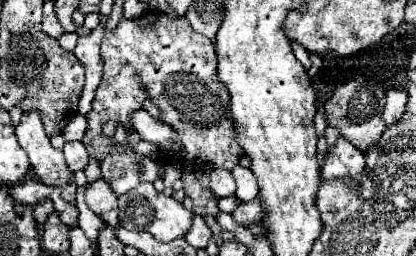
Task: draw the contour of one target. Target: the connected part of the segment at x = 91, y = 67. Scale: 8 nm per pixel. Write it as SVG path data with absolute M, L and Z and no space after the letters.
M95 28L89 36L79 38L77 46L73 50L75 58L81 62L81 66L85 66L85 86L83 86L83 94L79 98L79 108L77 112L81 116L85 116L91 110L91 102L93 102L93 94L99 86L101 80L101 68L103 68L103 60L99 56L99 36L103 36L103 28Z

